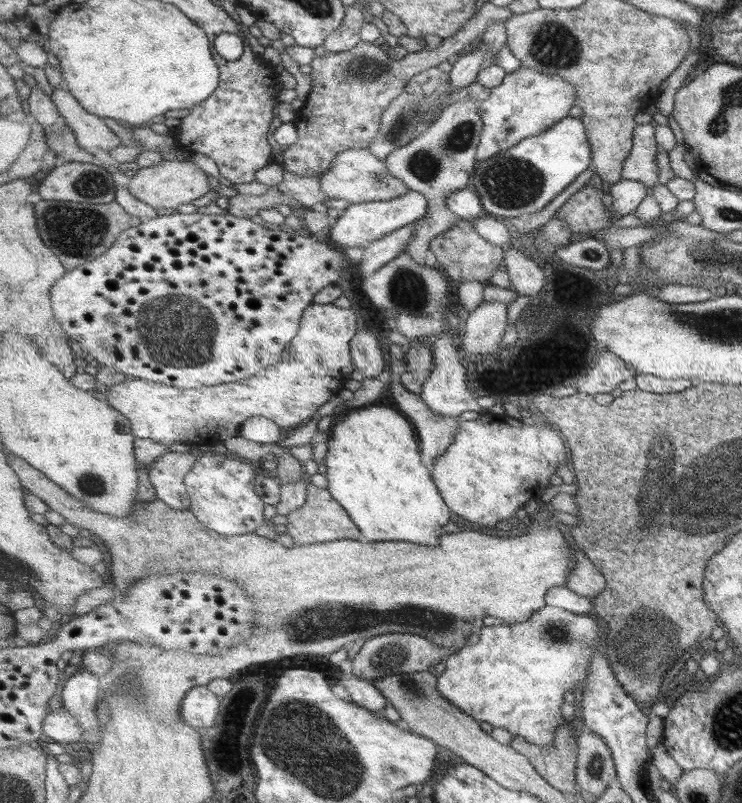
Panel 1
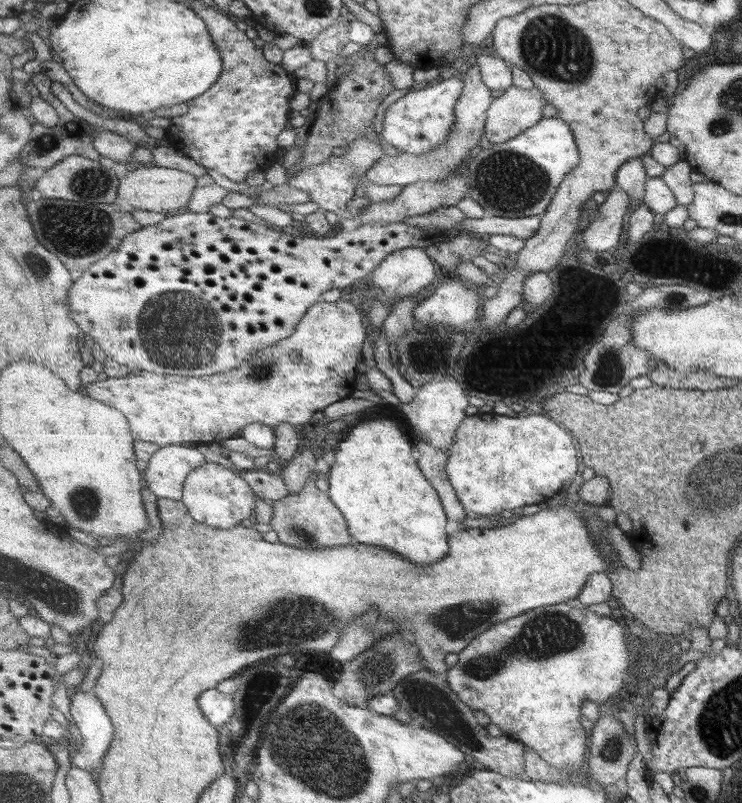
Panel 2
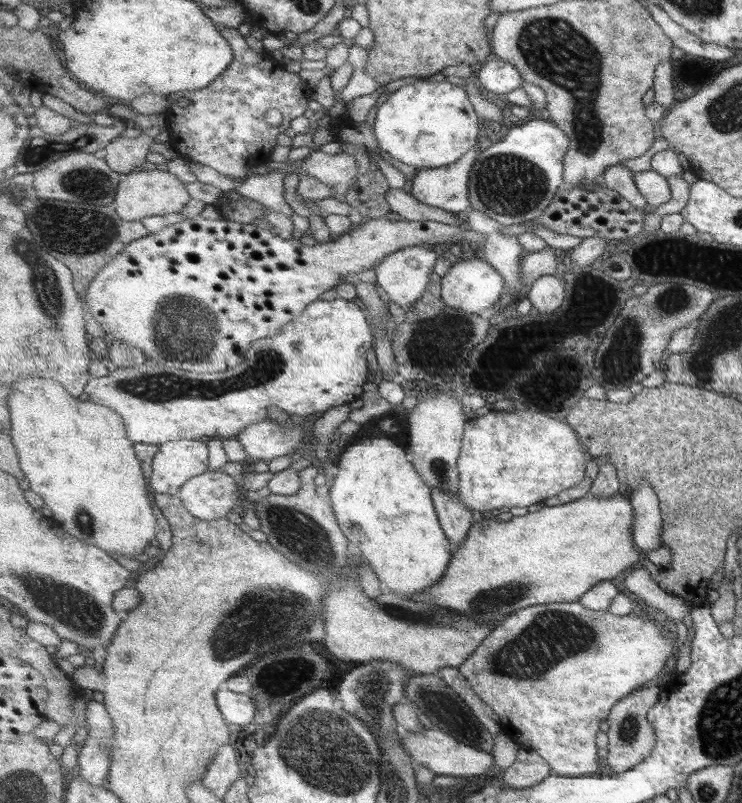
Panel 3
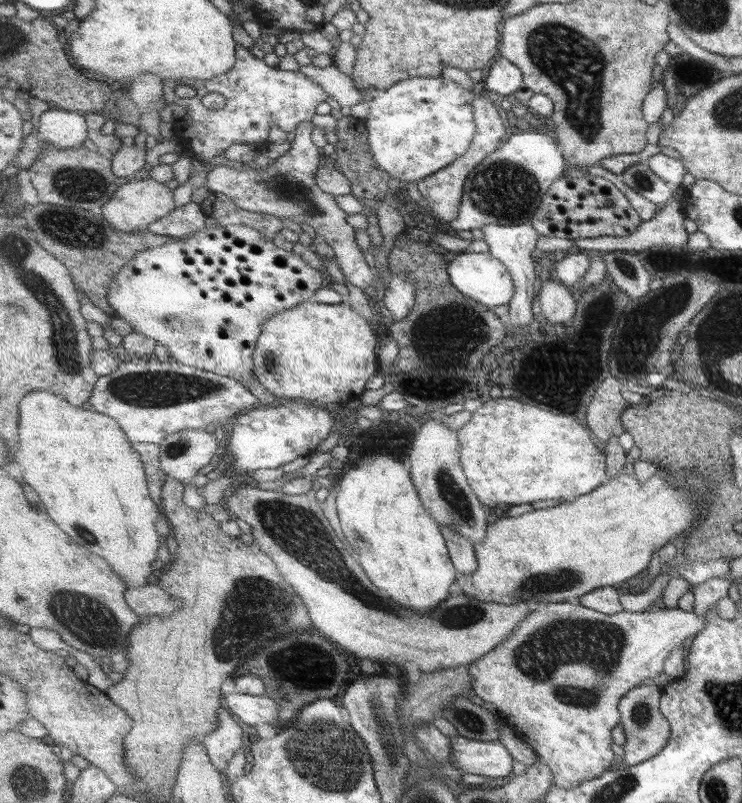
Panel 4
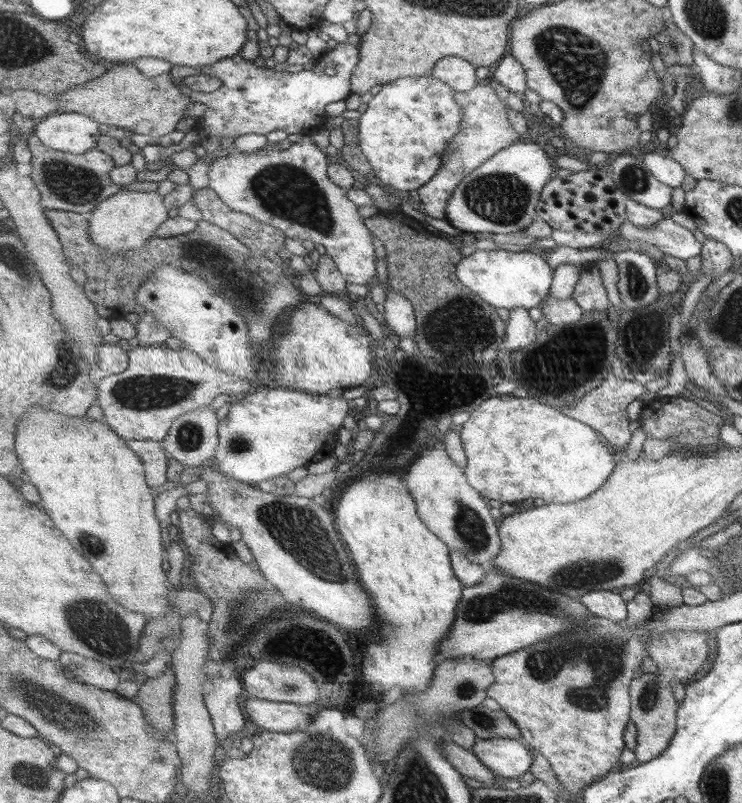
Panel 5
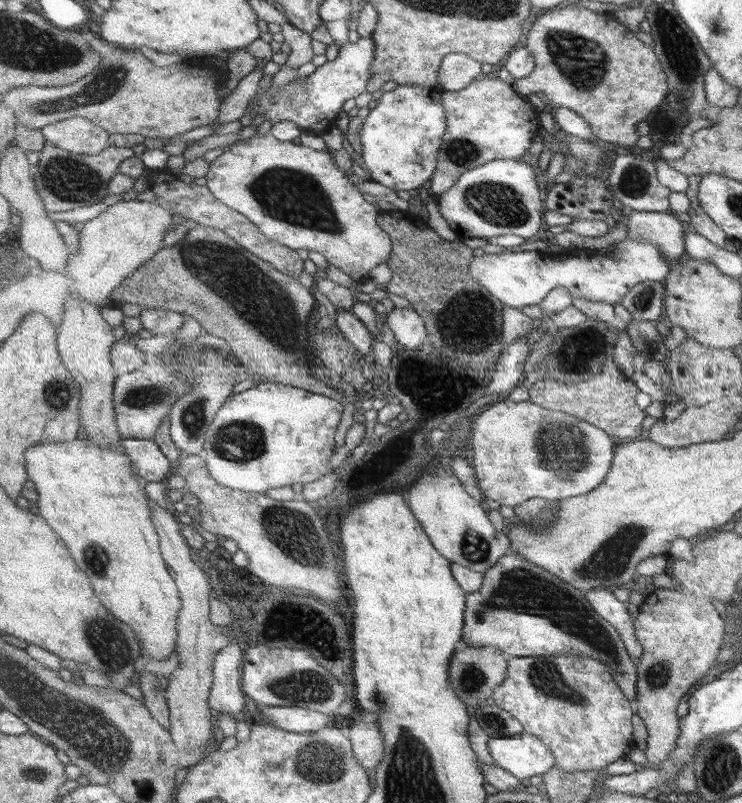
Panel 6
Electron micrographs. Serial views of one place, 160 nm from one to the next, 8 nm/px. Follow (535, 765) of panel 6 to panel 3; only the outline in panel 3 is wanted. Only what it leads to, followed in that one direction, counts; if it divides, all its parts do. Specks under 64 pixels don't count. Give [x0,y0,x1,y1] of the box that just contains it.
[400,728,496,777]

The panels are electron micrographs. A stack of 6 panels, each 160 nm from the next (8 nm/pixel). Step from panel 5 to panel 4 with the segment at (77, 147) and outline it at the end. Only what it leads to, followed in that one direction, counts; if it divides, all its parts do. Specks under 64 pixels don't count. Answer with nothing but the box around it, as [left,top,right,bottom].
[38,108,89,148]

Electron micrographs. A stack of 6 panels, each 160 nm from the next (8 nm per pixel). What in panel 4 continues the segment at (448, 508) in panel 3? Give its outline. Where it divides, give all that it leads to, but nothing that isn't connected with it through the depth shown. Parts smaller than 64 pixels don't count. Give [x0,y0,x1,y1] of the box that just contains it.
[442,525,479,573]

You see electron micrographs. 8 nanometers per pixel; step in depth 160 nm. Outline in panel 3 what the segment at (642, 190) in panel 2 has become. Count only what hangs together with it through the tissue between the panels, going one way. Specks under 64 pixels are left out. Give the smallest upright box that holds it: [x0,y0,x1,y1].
[603,165,647,211]

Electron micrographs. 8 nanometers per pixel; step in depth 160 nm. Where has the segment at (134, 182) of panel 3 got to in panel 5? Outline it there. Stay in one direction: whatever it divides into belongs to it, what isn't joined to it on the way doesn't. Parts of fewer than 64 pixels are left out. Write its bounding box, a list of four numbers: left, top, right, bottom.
[89,190,169,253]

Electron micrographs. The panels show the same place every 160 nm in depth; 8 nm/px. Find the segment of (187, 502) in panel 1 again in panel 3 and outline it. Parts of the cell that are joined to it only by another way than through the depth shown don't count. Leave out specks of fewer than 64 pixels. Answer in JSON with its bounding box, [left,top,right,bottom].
[149,440,210,497]

